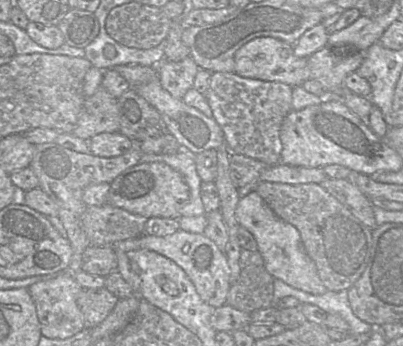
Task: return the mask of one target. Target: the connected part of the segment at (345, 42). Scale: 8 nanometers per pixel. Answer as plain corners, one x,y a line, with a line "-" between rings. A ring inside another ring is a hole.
360,16
354,23
348,27
330,34
328,36
327,46
339,49
353,49
358,51
366,51
368,47
379,40
387,28
382,27
372,19
366,16
-
348,45
353,47
348,47

